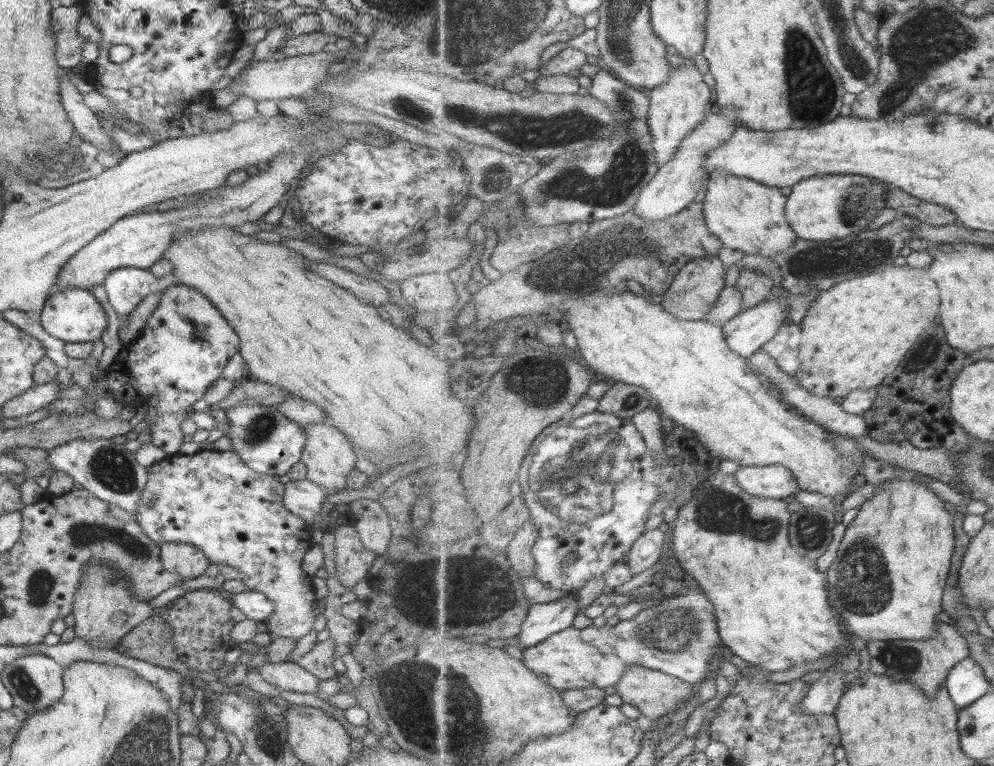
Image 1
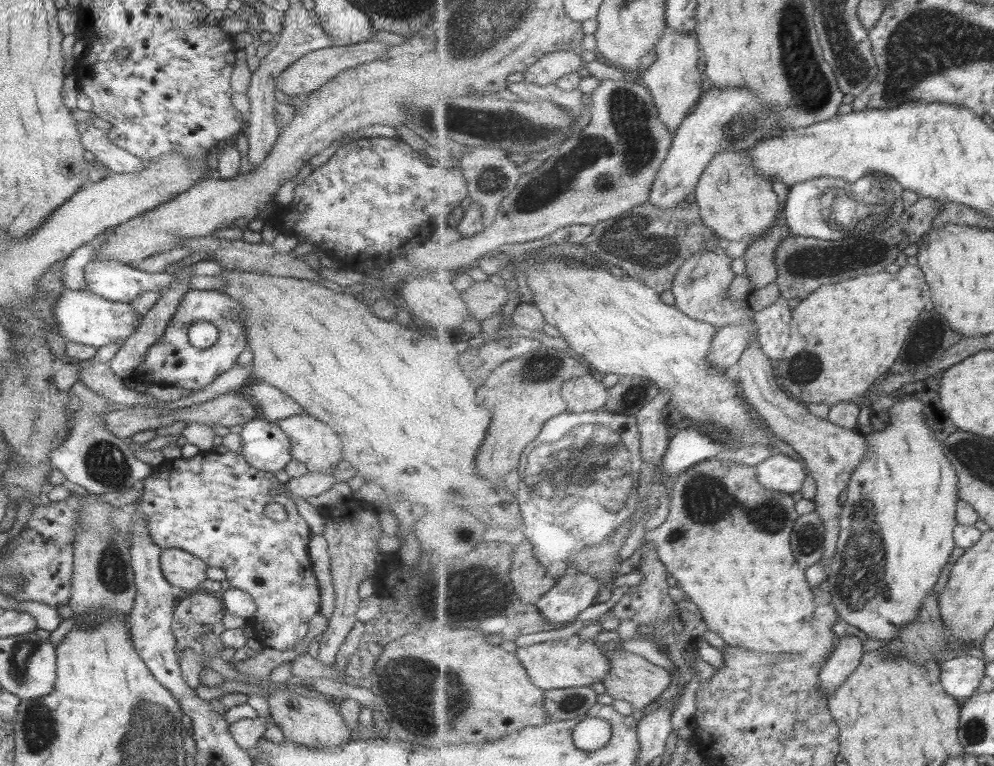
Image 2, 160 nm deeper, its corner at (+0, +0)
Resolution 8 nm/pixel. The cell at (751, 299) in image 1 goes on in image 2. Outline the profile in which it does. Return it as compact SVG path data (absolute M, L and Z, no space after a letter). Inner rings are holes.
M787 197L780 200L780 213L776 223L767 232L755 237L743 256L745 272L748 273L753 289L775 283L779 276L776 263L777 247L785 237L792 234L786 221L786 199Z

